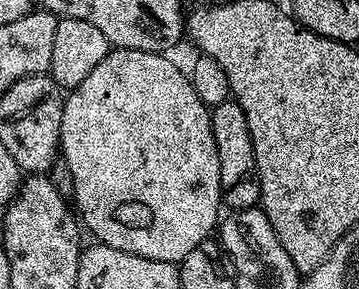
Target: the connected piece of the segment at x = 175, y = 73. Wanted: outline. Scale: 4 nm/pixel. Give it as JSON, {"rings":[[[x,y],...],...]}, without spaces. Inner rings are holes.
{"rings":[[[112,48],[111,52],[105,55],[105,59],[101,59],[101,63],[97,63],[97,67],[93,67],[93,71],[89,71],[89,76],[85,78],[85,83],[81,83],[76,89],[70,90],[66,94],[63,102],[63,114],[61,115],[61,135],[59,143],[61,146],[62,160],[67,160],[67,169],[71,172],[71,185],[75,188],[75,201],[73,197],[73,205],[77,210],[78,216],[81,218],[82,224],[91,228],[91,233],[96,242],[108,245],[109,247],[117,247],[117,251],[129,251],[138,257],[145,259],[153,259],[154,261],[170,261],[178,263],[185,259],[185,255],[189,255],[189,251],[193,251],[193,247],[197,247],[197,243],[208,240],[216,232],[217,226],[220,224],[219,209],[221,210],[221,163],[217,159],[217,143],[213,143],[213,127],[211,126],[211,109],[205,103],[201,103],[201,99],[197,99],[197,91],[193,91],[191,86],[191,78],[186,72],[183,73],[170,61],[170,56],[161,53],[150,53],[149,51],[137,51],[136,49],[116,49]]]}

